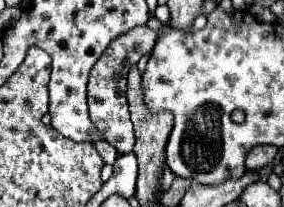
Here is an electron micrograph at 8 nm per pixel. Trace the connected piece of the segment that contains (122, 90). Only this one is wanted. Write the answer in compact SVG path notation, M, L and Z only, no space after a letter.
M148 26L132 28L130 32L112 40L110 48L98 58L88 80L88 108L90 120L96 124L104 142L114 146L118 154L130 154L134 150L134 130L130 122L130 112L126 104L126 76L130 66L134 66L144 54L148 54L156 44L156 32Z

